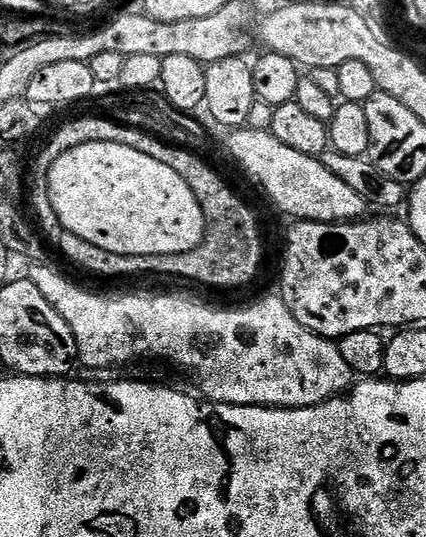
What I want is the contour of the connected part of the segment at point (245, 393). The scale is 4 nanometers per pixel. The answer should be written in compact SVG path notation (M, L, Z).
M33 265L28 269L29 280L41 290L47 301L51 301L51 305L55 305L55 313L71 325L82 368L121 367L141 358L162 359L198 375L206 400L236 407L314 407L346 394L354 386L353 370L347 361L343 361L337 343L299 325L280 294L273 293L238 311L216 311L205 303L196 303L181 295L125 295L122 299L104 299L101 295L84 291L67 276L52 271L49 265Z

